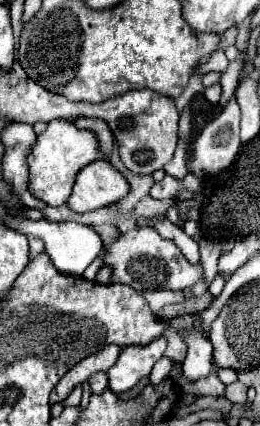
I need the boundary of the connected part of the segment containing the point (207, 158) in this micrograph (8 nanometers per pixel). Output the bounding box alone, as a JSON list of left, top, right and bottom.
[191,95,241,177]

